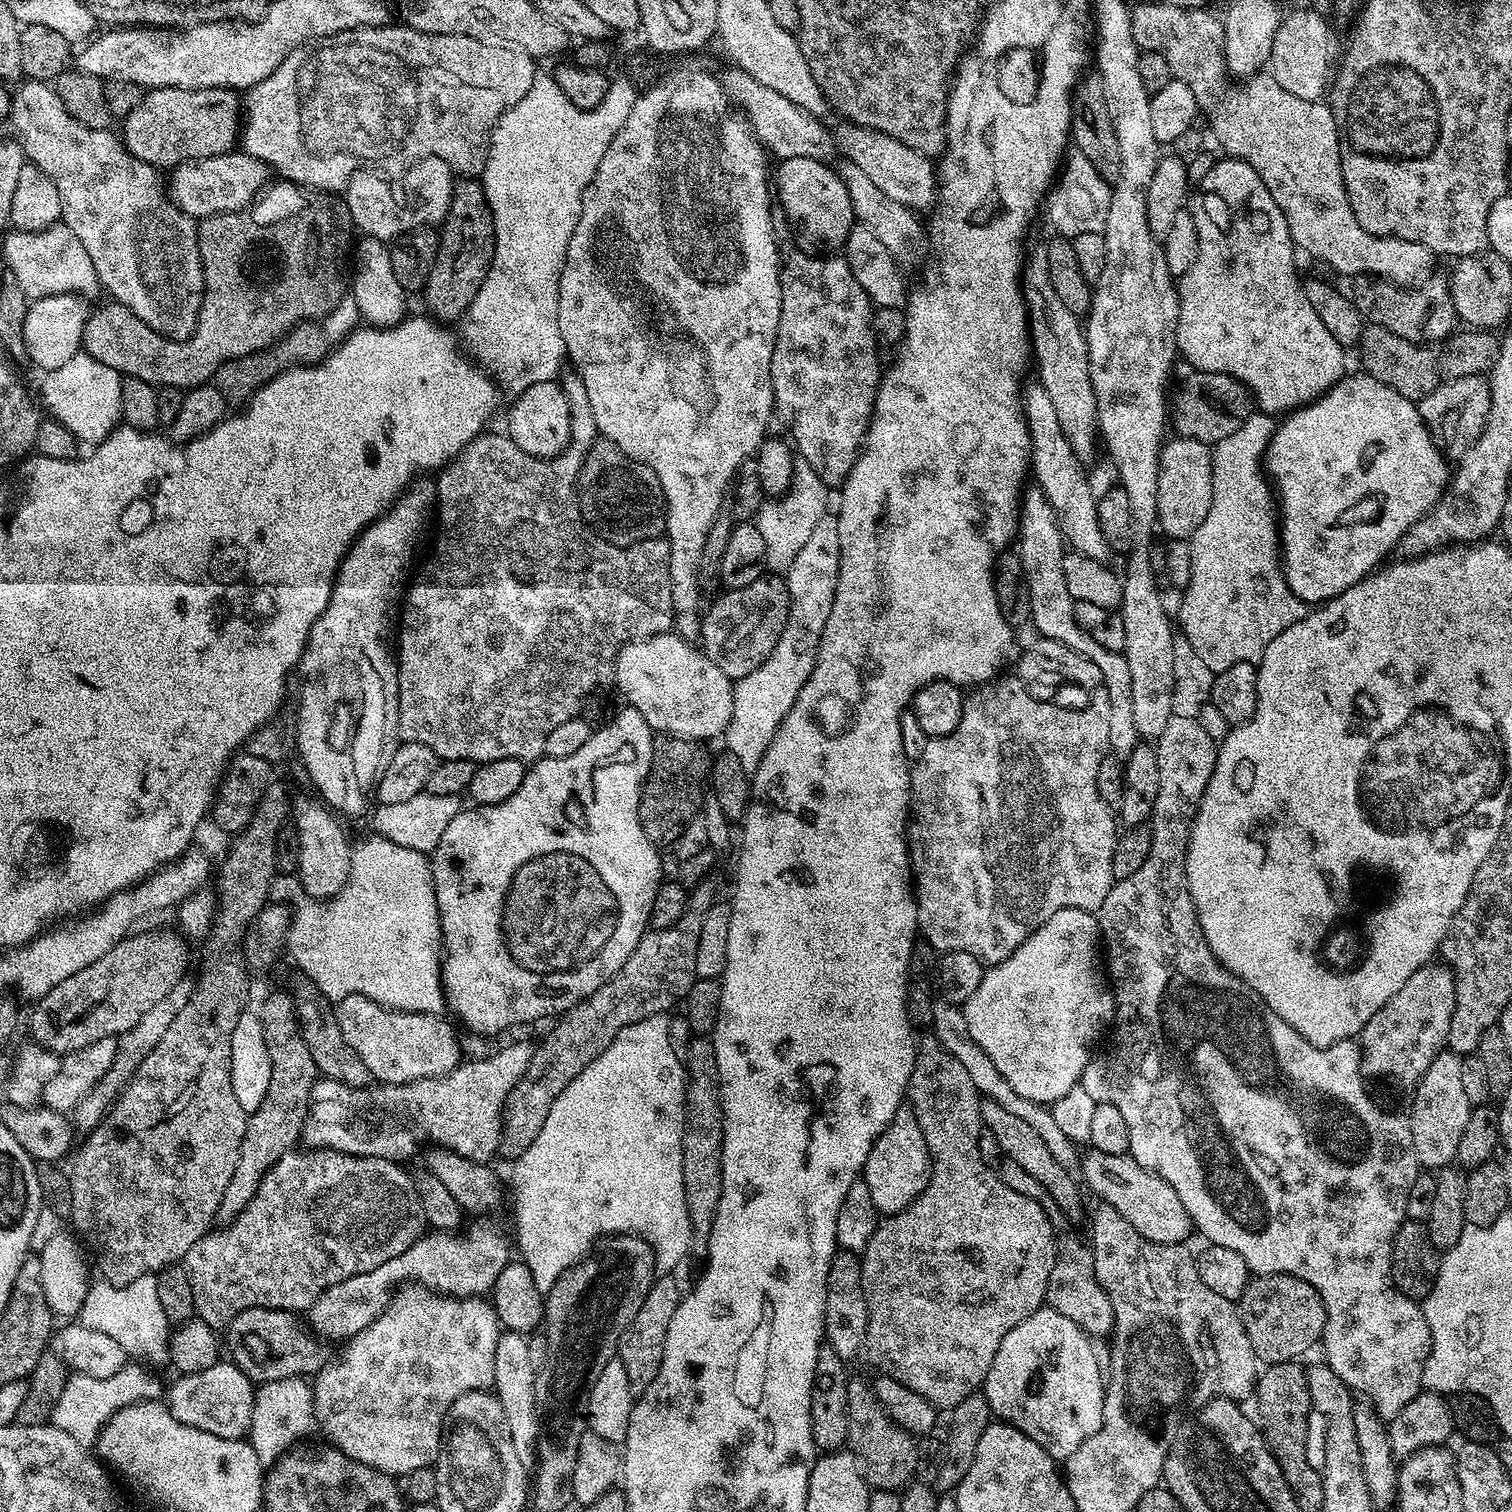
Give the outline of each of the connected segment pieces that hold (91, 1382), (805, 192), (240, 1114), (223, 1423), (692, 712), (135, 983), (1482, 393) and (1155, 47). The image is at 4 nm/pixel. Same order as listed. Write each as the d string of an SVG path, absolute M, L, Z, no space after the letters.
M135 1362L124 1365L118 1374L110 1378L90 1378L79 1374L69 1375L62 1394L58 1397L58 1406L54 1406L54 1414L50 1423L58 1430L66 1430L74 1442L85 1446L95 1445L104 1423L108 1421L118 1410L122 1410L131 1404L141 1404L143 1400L160 1400L162 1396L162 1384L152 1372L139 1368Z
M786 158L775 166L774 196L782 210L786 210L795 243L804 250L843 249L857 218L839 171L831 168L831 163L814 158Z
M279 782L269 784L266 794L258 802L254 814L248 825L242 831L235 833L232 845L220 864L220 877L216 880L218 892L218 907L214 912L214 923L206 937L208 943L208 961L204 964L204 973L195 981L195 988L192 997L186 1006L179 1011L174 1022L167 1027L166 1034L162 1040L154 1046L150 1054L138 1066L123 1091L111 1103L111 1107L102 1117L101 1122L95 1129L89 1131L83 1138L84 1145L75 1149L71 1157L72 1168L68 1172L70 1182L70 1194L72 1195L72 1214L70 1217L71 1227L78 1233L79 1239L86 1245L91 1259L94 1261L94 1268L101 1272L103 1279L110 1284L129 1284L134 1278L142 1278L161 1272L163 1268L176 1266L183 1261L185 1254L217 1223L220 1214L220 1203L226 1194L226 1186L234 1178L234 1166L238 1166L238 1154L242 1150L242 1134L246 1134L246 1122L249 1113L242 1110L242 1102L238 1102L238 1094L234 1094L232 1085L232 1039L234 1038L234 1026L238 1026L238 1018L249 1007L248 1004L248 976L249 969L245 965L245 959L239 951L238 946L243 945L246 933L251 929L253 920L260 915L264 905L269 903L268 891L272 888L272 879L278 876L276 867L276 839L278 834L286 827L290 820L290 799L288 800L288 788Z
M218 1362L206 1370L180 1374L175 1378L177 1380L166 1388L166 1403L174 1418L191 1428L206 1430L206 1434L218 1434L218 1438L242 1440L249 1435L256 1388L237 1364Z
M664 632L660 636L646 636L639 640L631 640L620 649L616 655L616 671L614 673L615 687L620 687L620 692L625 696L627 703L646 718L646 722L657 733L670 736L680 736L683 740L708 742L712 736L712 728L708 720L700 711L707 700L717 700L720 703L721 713L732 711L732 685L718 666L696 644L687 644L680 636L672 632Z
M176 930L129 935L108 954L63 979L35 1001L31 1039L51 1052L67 1054L90 1046L90 1042L128 1032L186 976L187 943L189 941Z
M1467 376L1444 380L1419 401L1420 417L1430 430L1432 439L1449 457L1459 458L1480 437L1490 414L1492 386L1484 376Z
M1140 4L1131 9L1134 42L1145 52L1162 54L1170 65L1173 77L1194 90L1196 107L1208 115L1212 122L1212 132L1224 143L1229 157L1245 160L1266 182L1270 198L1278 202L1286 218L1286 226L1292 235L1292 243L1301 253L1309 252L1317 256L1324 264L1329 264L1336 272L1345 272L1348 278L1358 276L1378 276L1389 280L1391 284L1412 286L1423 281L1433 271L1434 253L1418 242L1399 240L1393 236L1375 236L1370 234L1354 218L1350 208L1350 198L1344 189L1342 162L1340 161L1340 135L1336 129L1336 119L1331 107L1320 100L1297 98L1294 94L1282 90L1270 74L1249 76L1244 88L1244 104L1224 104L1224 95L1228 92L1228 67L1224 61L1224 22L1219 15L1208 12L1207 7L1183 8L1160 4Z

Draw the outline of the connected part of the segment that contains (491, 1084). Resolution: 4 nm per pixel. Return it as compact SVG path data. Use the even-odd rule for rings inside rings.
M520 1040L517 1044L508 1044L501 1052L496 1052L493 1056L484 1056L481 1060L472 1060L461 1063L459 1068L455 1068L453 1072L447 1072L445 1076L435 1076L434 1078L422 1078L421 1080L411 1080L405 1084L382 1084L373 1083L366 1088L351 1088L337 1080L329 1080L327 1078L317 1079L312 1086L310 1094L310 1103L308 1104L308 1117L304 1123L304 1131L302 1133L303 1143L312 1148L333 1148L339 1152L345 1152L347 1156L369 1156L370 1158L386 1158L397 1162L404 1162L407 1156L412 1156L416 1151L419 1153L425 1146L439 1146L446 1150L454 1150L454 1154L460 1154L462 1158L470 1158L479 1164L491 1161L491 1156L497 1155L500 1149L500 1126L502 1123L502 1113L504 1111L504 1103L510 1094L510 1090L514 1090L514 1086L526 1074L526 1066L530 1066L530 1058L532 1057L533 1045L527 1044L526 1041Z

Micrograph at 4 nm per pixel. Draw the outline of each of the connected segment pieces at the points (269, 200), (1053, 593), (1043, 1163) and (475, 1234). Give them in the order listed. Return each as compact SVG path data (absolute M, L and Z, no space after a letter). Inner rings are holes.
M291 182L276 183L280 184L273 183L241 212L223 212L199 221L204 304L189 340L167 340L150 330L150 326L126 306L108 302L105 308L97 312L95 309L89 315L82 351L90 358L98 358L105 366L114 366L121 377L142 378L142 382L157 389L187 390L209 383L216 371L232 360L263 353L299 324L323 321L342 302L350 288L354 225L348 203L331 192L317 192Z
M1032 486L1023 493L1020 501L1020 522L1018 525L1018 555L1024 567L1024 577L1030 590L1031 627L1036 627L1045 640L1062 642L1062 646L1070 646L1078 654L1090 658L1094 666L1098 666L1102 690L1110 706L1110 742L1111 755L1123 762L1130 758L1134 746L1141 743L1141 736L1134 726L1133 689L1130 678L1130 666L1126 666L1123 652L1106 650L1106 646L1098 646L1082 626L1078 626L1078 618L1074 618L1074 606L1070 590L1066 586L1066 578L1062 570L1062 562L1066 555L1066 541L1060 533L1060 523L1056 521L1056 512L1044 497L1044 491Z
M987 1098L980 1101L980 1123L997 1136L1003 1155L1009 1160L1018 1162L1018 1166L1022 1166L1022 1170L1026 1170L1026 1174L1038 1178L1038 1182L1042 1182L1042 1186L1048 1192L1048 1200L1055 1207L1062 1209L1069 1221L1076 1222L1080 1216L1081 1185L1078 1183L1077 1177L1071 1171L1063 1169L1057 1159L1050 1154L1050 1149L1042 1142L1038 1130L1024 1122L1022 1118L1018 1118L1017 1115L1005 1111L1005 1107L1000 1106L998 1102Z
M470 1224L459 1234L429 1231L416 1240L410 1250L398 1254L398 1258L390 1258L390 1262L382 1262L382 1266L366 1274L354 1274L354 1278L346 1278L327 1288L311 1306L311 1331L325 1341L347 1341L348 1337L358 1334L370 1322L377 1320L397 1289L409 1282L442 1296L487 1297L494 1282L498 1282L498 1274L502 1274L510 1262L510 1240L492 1224Z

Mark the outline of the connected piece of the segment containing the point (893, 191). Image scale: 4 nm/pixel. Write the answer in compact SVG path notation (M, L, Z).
M840 122L834 128L834 135L839 151L845 152L851 164L863 170L887 196L894 198L894 202L902 202L902 206L913 210L931 209L937 203L938 172L925 153L906 146L906 142L898 142L898 138L890 138L890 134L851 122Z

